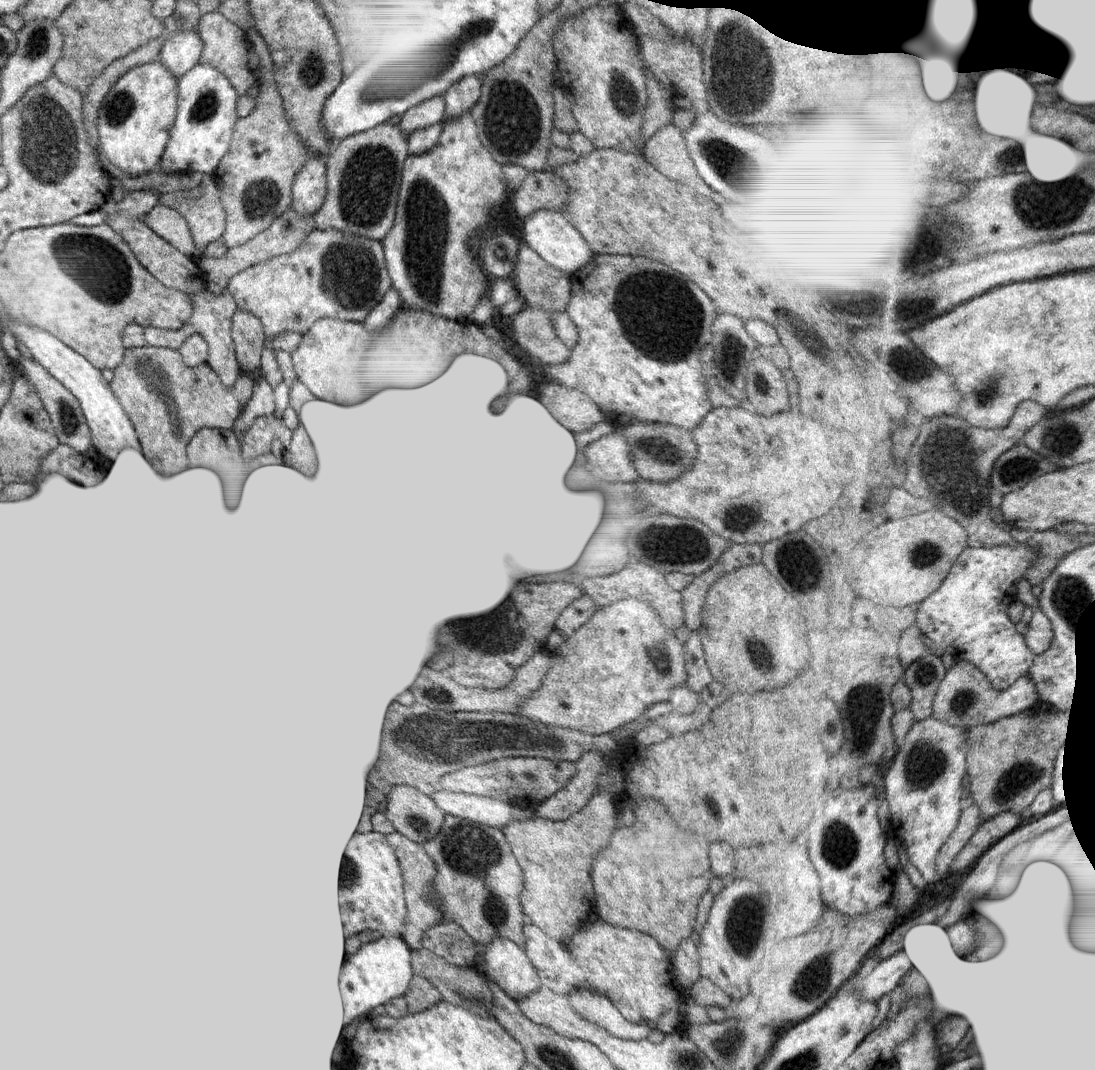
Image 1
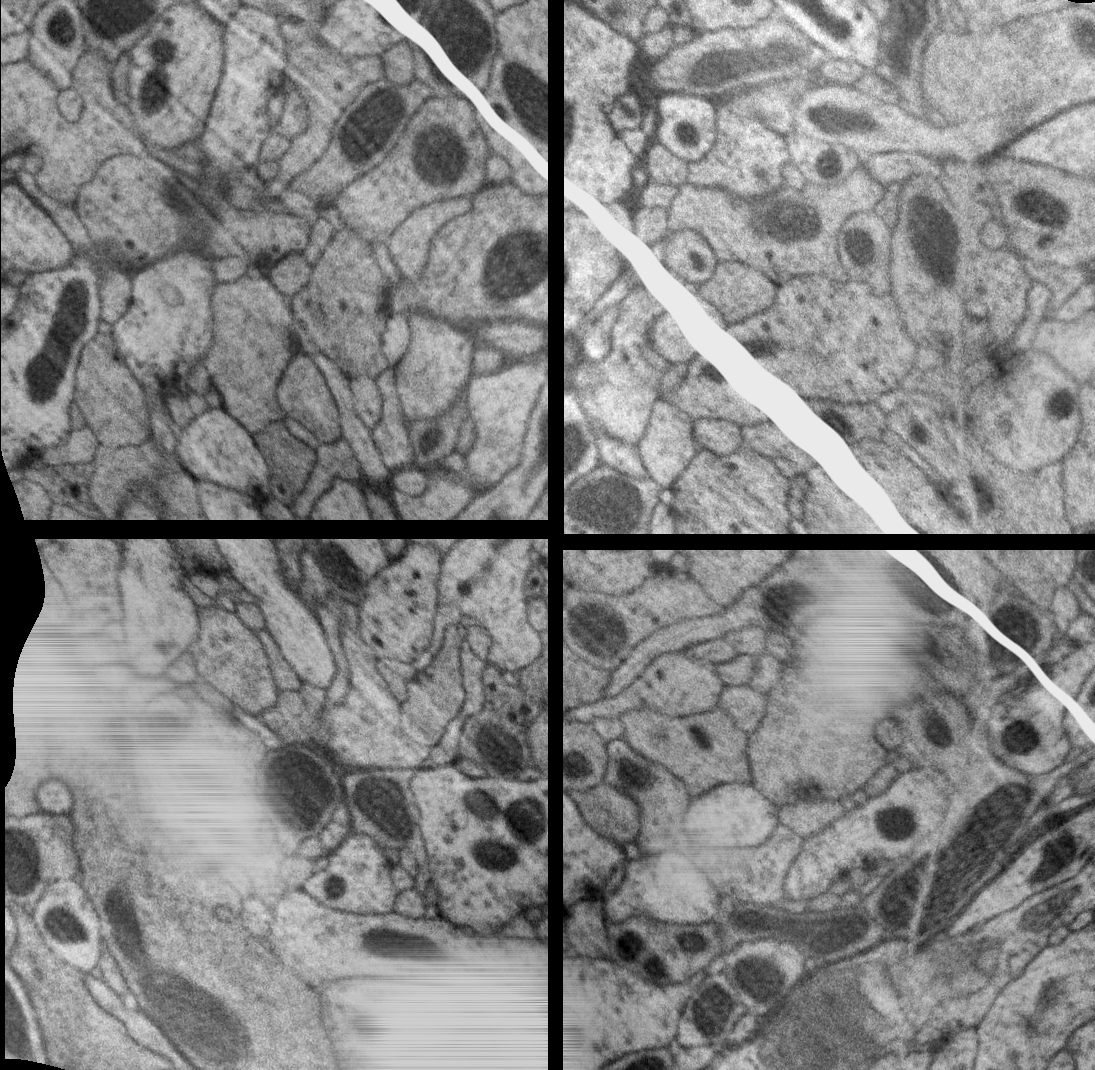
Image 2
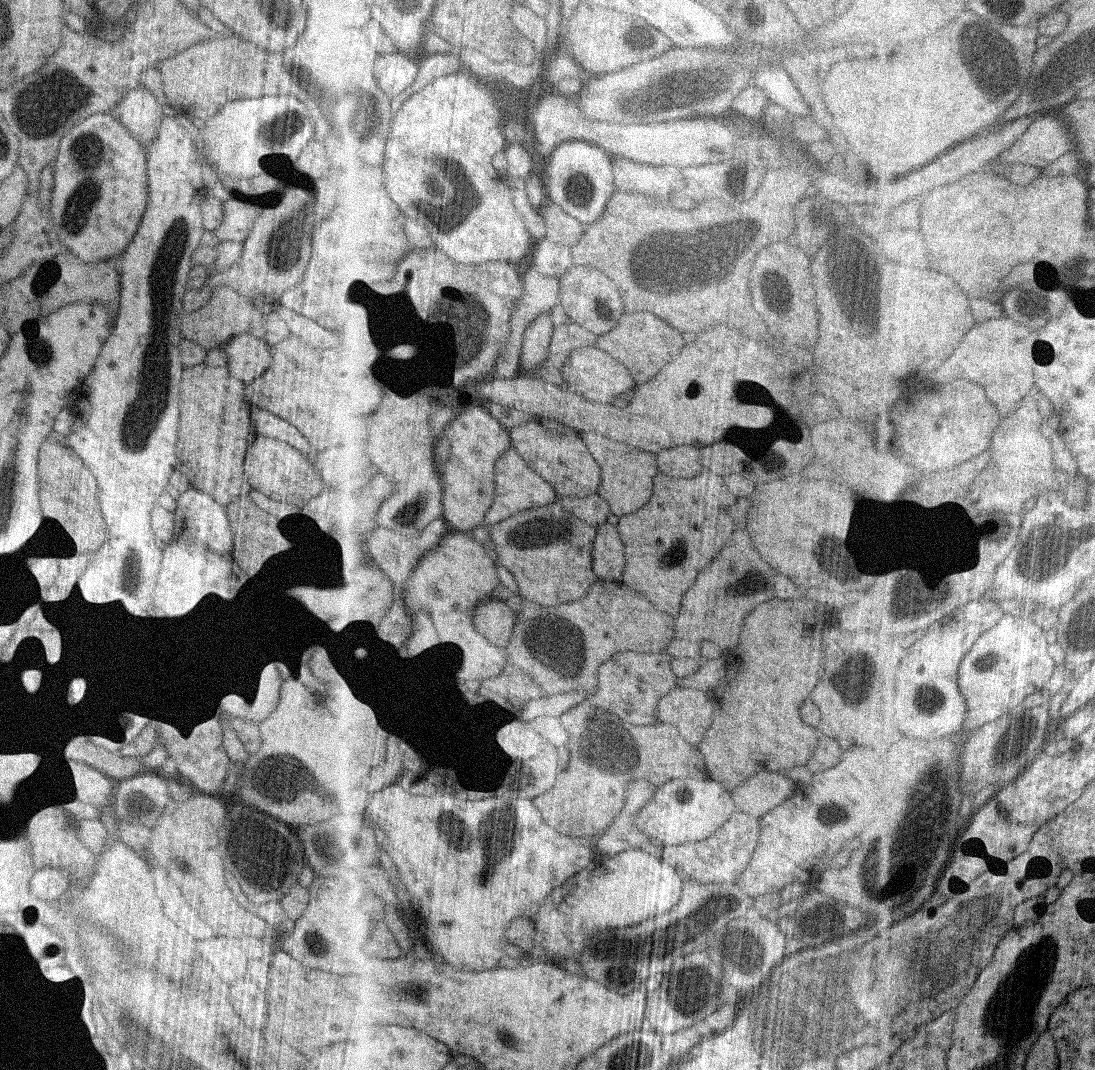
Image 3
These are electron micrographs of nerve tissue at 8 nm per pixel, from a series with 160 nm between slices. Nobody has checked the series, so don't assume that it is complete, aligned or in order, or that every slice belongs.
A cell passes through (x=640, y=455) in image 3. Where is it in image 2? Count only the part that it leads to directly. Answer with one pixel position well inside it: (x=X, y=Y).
(x=666, y=448)

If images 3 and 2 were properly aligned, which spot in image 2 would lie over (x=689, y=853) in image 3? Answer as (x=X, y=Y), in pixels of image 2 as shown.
(x=728, y=856)

